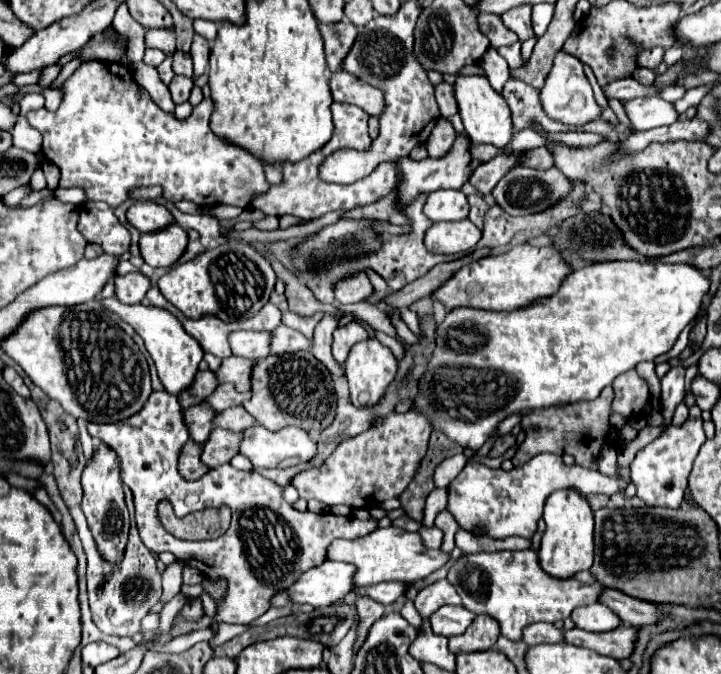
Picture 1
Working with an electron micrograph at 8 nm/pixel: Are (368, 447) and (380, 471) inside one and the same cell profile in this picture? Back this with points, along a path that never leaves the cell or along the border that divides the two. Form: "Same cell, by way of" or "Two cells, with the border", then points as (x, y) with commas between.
Same cell, by way of (377, 459)

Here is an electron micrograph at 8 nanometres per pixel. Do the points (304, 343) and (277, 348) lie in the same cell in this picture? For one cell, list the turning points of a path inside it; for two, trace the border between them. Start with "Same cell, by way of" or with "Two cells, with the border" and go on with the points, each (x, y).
Same cell, by way of (286, 347)

